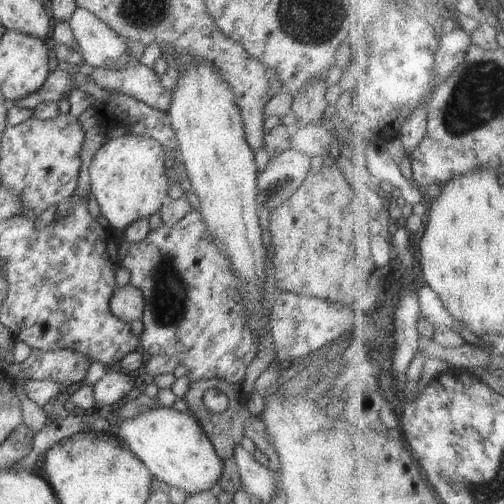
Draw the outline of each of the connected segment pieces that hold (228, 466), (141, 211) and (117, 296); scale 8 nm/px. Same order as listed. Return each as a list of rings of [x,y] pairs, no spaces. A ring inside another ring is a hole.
[[[201,378],[201,380],[190,382],[189,390],[187,390],[185,396],[183,396],[188,412],[191,412],[191,416],[194,417],[199,426],[201,426],[203,433],[207,436],[209,442],[211,442],[215,454],[217,454],[217,457],[221,460],[223,470],[221,470],[221,476],[217,478],[216,491],[234,492],[241,487],[239,474],[233,457],[233,449],[241,442],[243,438],[243,424],[245,424],[245,420],[247,420],[250,415],[249,412],[247,412],[247,408],[245,408],[246,396],[242,394],[239,388],[235,388],[235,386],[237,386],[237,383],[227,384],[215,378]],[[210,388],[217,388],[217,390],[227,397],[227,408],[220,414],[215,414],[215,412],[207,410],[205,406],[203,406],[203,392]]]
[[[128,135],[109,139],[93,154],[89,167],[89,192],[99,205],[100,214],[107,220],[108,229],[120,234],[139,218],[149,219],[162,208],[172,180],[163,167],[166,151],[143,135]]]
[[[128,283],[114,289],[108,306],[112,316],[130,324],[132,321],[141,319],[144,300],[141,292]]]

